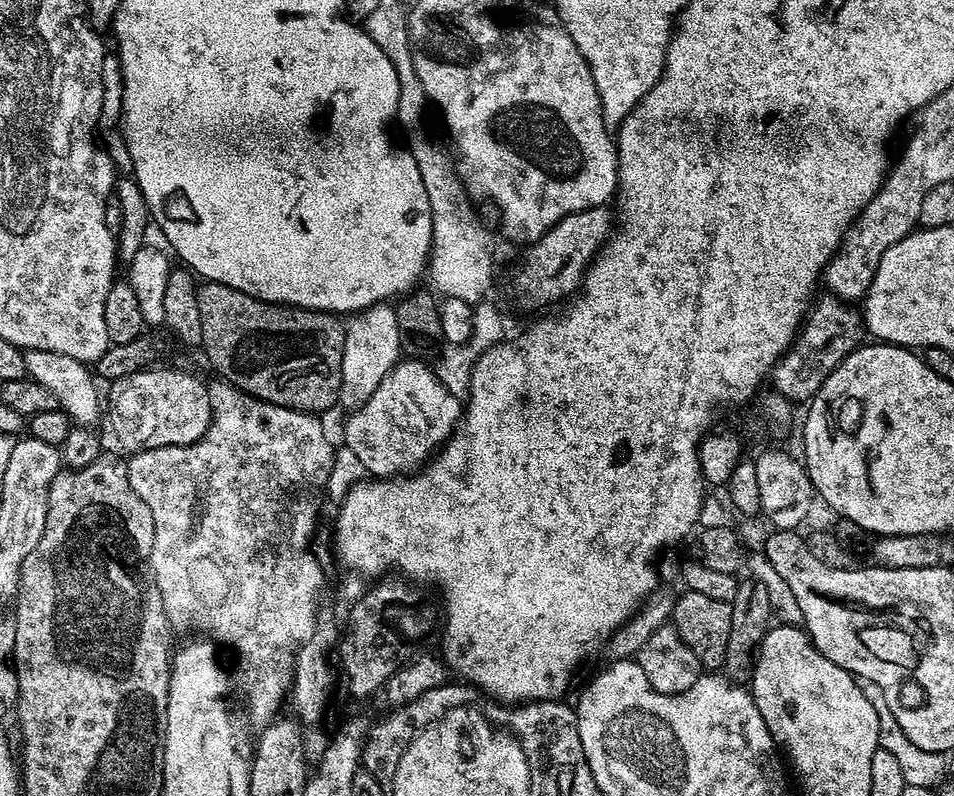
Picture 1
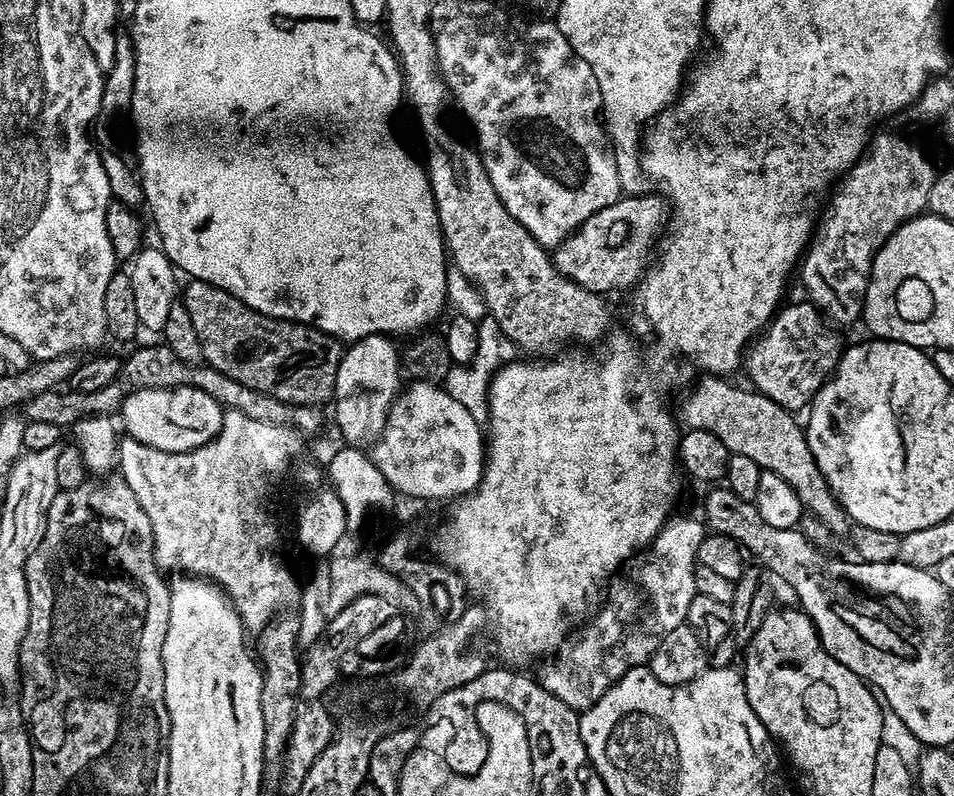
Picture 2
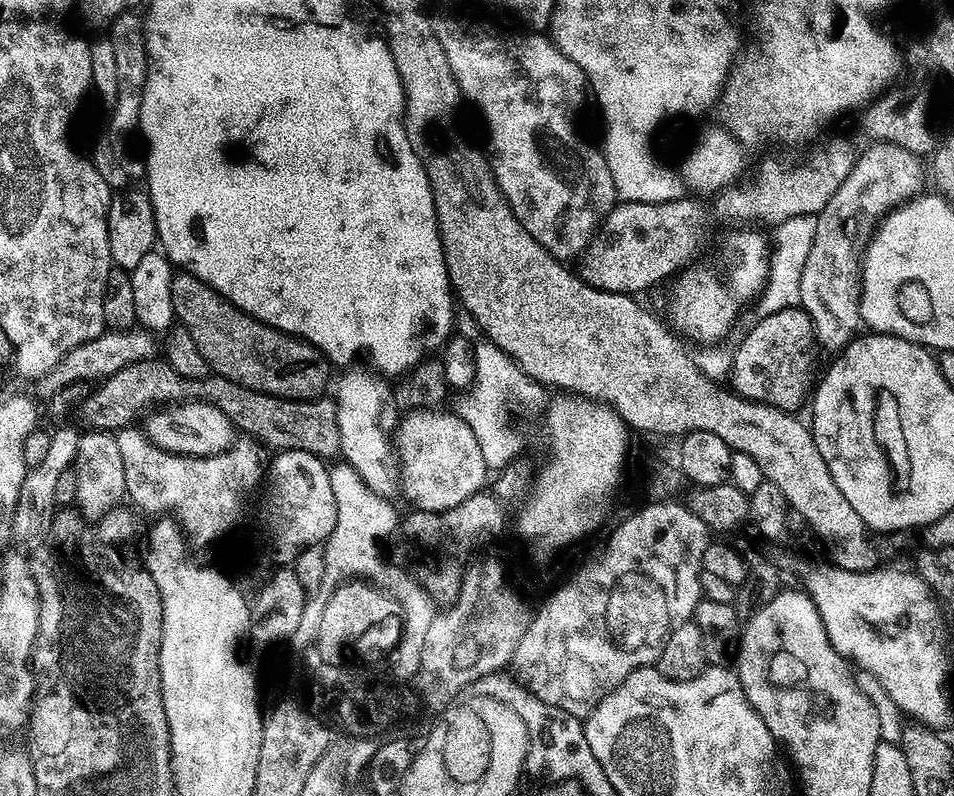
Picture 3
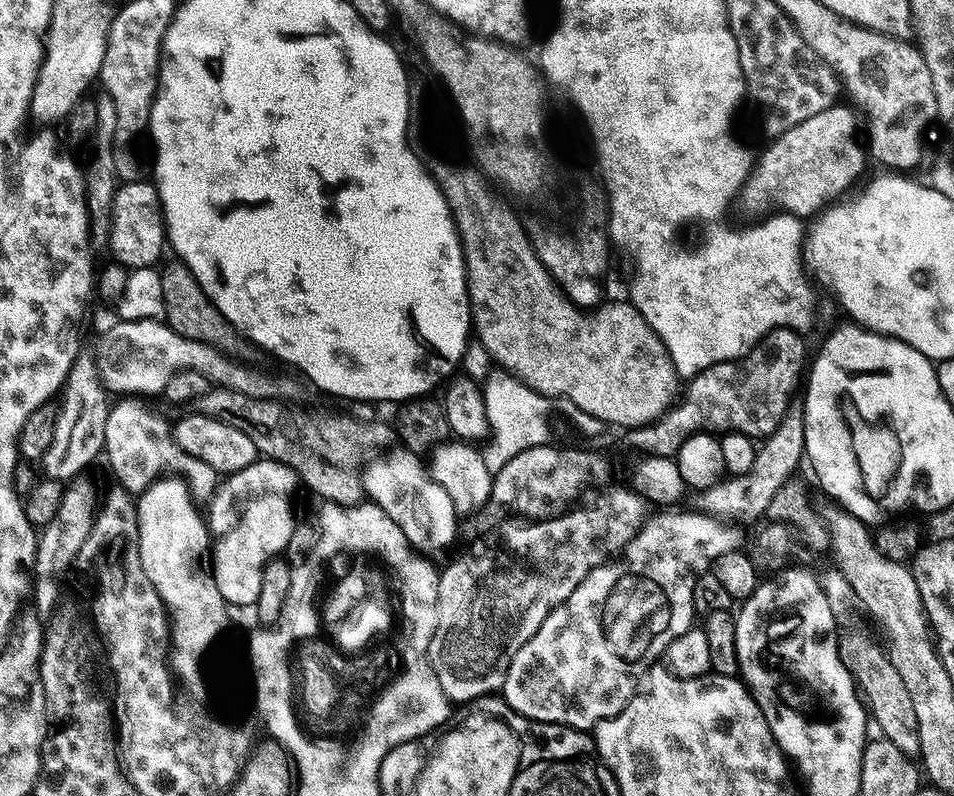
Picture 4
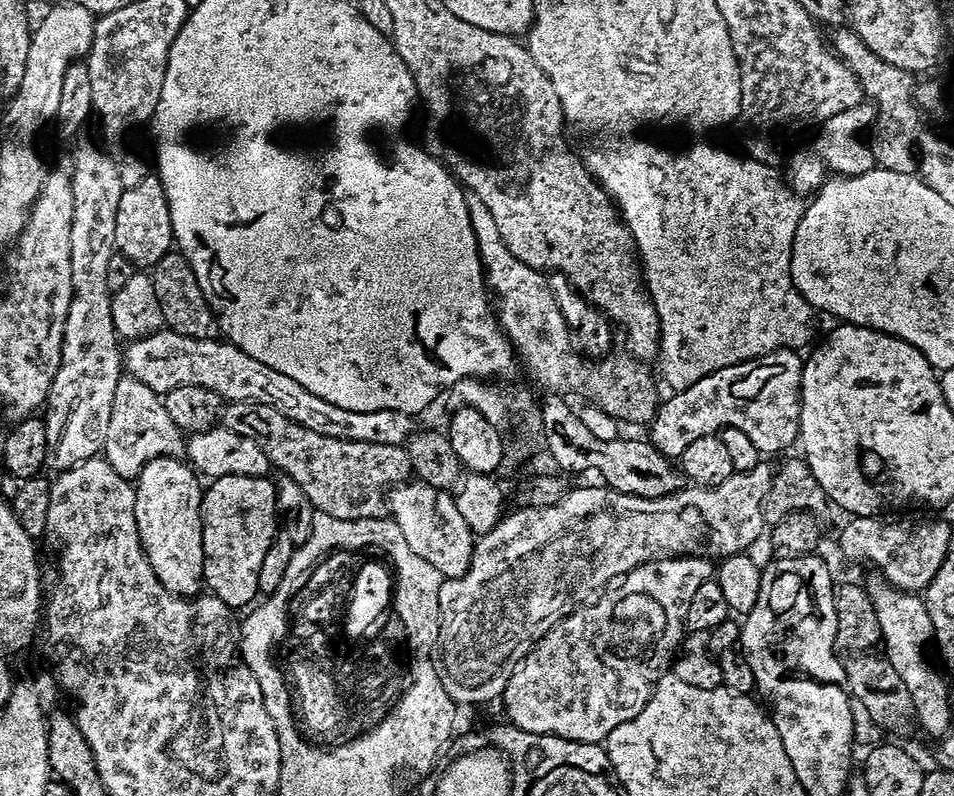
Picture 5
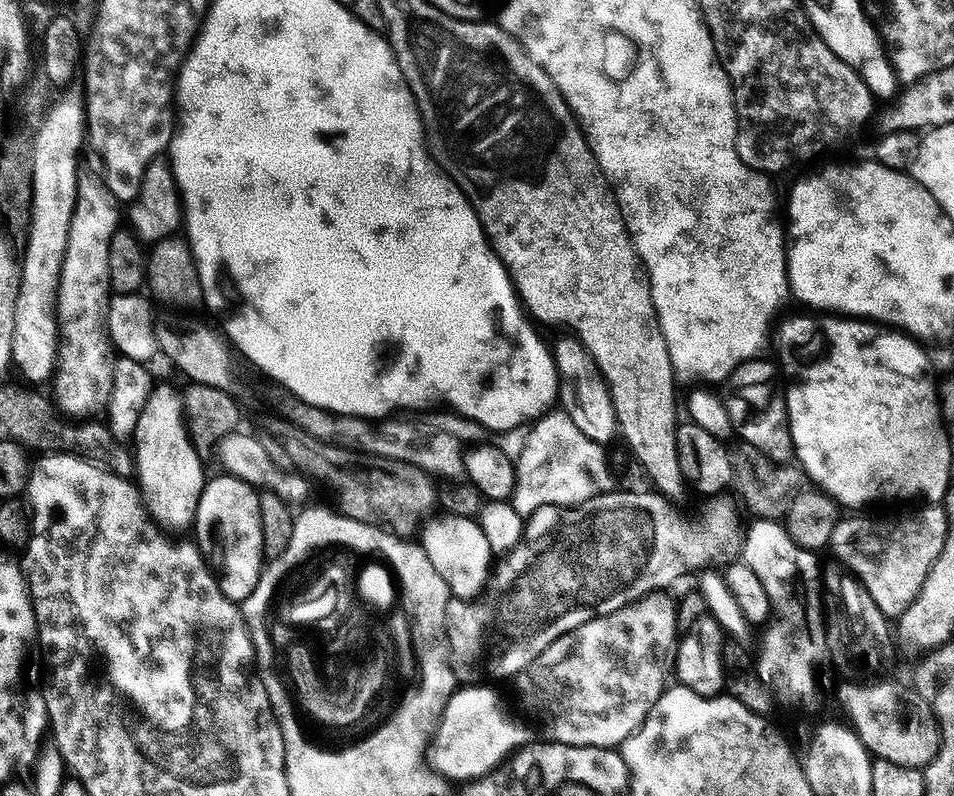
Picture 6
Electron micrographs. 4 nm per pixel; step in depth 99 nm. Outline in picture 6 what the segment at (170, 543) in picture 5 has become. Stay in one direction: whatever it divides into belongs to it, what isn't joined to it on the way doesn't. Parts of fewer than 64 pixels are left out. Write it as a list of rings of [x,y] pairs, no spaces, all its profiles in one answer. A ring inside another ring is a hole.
[[[157,383],[153,387],[148,402],[144,407],[143,414],[138,418],[134,429],[134,441],[137,448],[134,449],[134,472],[138,479],[138,487],[148,509],[148,515],[161,529],[173,528],[180,532],[183,528],[191,529],[196,519],[196,507],[198,498],[202,494],[206,483],[204,468],[200,465],[201,453],[192,444],[192,437],[189,436],[187,427],[182,415],[182,396],[179,391],[175,392],[168,384]]]

